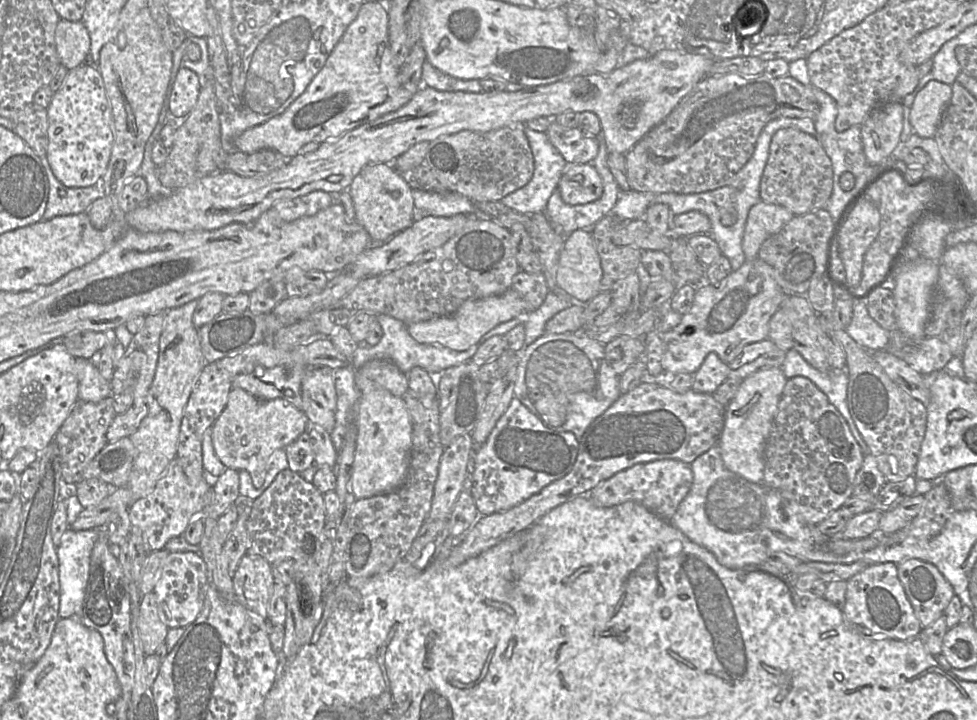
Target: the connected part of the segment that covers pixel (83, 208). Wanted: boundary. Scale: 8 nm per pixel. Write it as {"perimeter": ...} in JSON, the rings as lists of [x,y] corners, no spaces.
{"perimeter":[[[38,156],[49,182],[48,200],[42,220],[87,212],[96,199],[105,196],[100,185],[80,188],[65,186],[53,173],[47,156]]]}

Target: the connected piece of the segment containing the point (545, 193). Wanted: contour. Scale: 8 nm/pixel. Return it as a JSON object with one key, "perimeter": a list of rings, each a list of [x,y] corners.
{"perimeter":[[[526,125],[525,135],[528,139],[534,159],[534,173],[532,179],[524,187],[502,198],[500,202],[507,208],[527,215],[545,213],[548,200],[554,191],[556,191],[567,162],[552,145],[546,132],[534,131]]]}

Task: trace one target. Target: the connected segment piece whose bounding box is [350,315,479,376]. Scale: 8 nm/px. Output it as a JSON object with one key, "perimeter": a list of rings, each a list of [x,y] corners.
{"perimeter":[[[378,315],[377,319],[381,325],[383,335],[377,344],[373,346],[359,346],[356,349],[350,357],[351,365],[354,369],[360,368],[371,360],[382,359],[393,362],[404,374],[413,367],[419,366],[432,376],[437,376],[450,367],[471,362],[479,347],[479,345],[473,345],[468,350],[460,352],[447,349],[441,345],[421,344],[410,335],[407,325],[402,321],[387,315]]]}

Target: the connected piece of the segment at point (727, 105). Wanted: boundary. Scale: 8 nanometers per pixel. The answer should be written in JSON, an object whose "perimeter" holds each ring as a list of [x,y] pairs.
{"perimeter":[[[731,73],[705,76],[661,123],[624,154],[630,188],[638,192],[692,194],[730,185],[731,179],[753,155],[757,139],[769,121],[778,117],[812,120],[816,117],[819,104],[812,87],[789,75],[742,76]]]}

